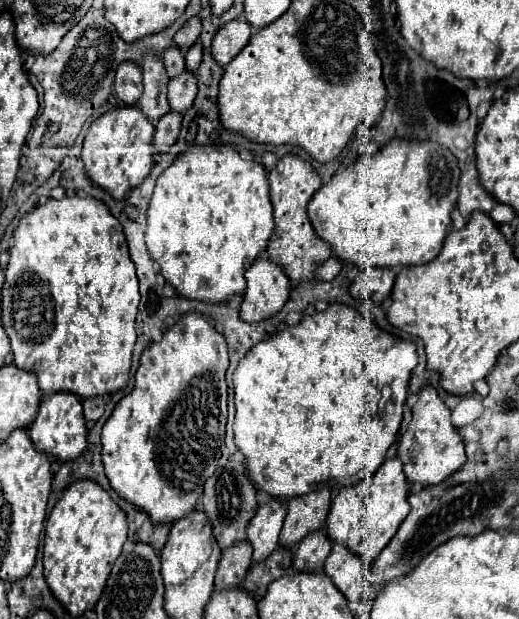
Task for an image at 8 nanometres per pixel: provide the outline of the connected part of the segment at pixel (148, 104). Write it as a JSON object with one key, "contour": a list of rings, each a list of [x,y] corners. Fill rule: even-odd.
{"contour":[[[146,53],[142,59],[142,71],[144,71],[144,93],[138,101],[138,107],[150,121],[158,121],[164,113],[168,113],[168,73],[164,69],[164,61],[156,53]]]}

